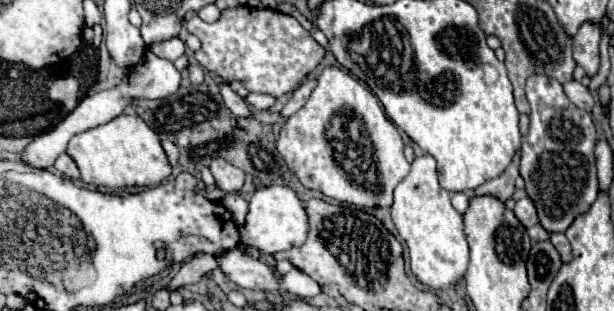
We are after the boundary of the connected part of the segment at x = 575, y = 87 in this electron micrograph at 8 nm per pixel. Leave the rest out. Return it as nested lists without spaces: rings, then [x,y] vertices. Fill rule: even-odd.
[[[577,80],[565,82],[565,84],[563,84],[563,90],[565,90],[565,94],[569,96],[569,100],[571,100],[577,108],[583,108],[585,112],[591,112],[591,110],[593,110],[595,98],[593,98],[591,90],[589,90],[587,86],[583,86],[581,82],[577,82]]]

